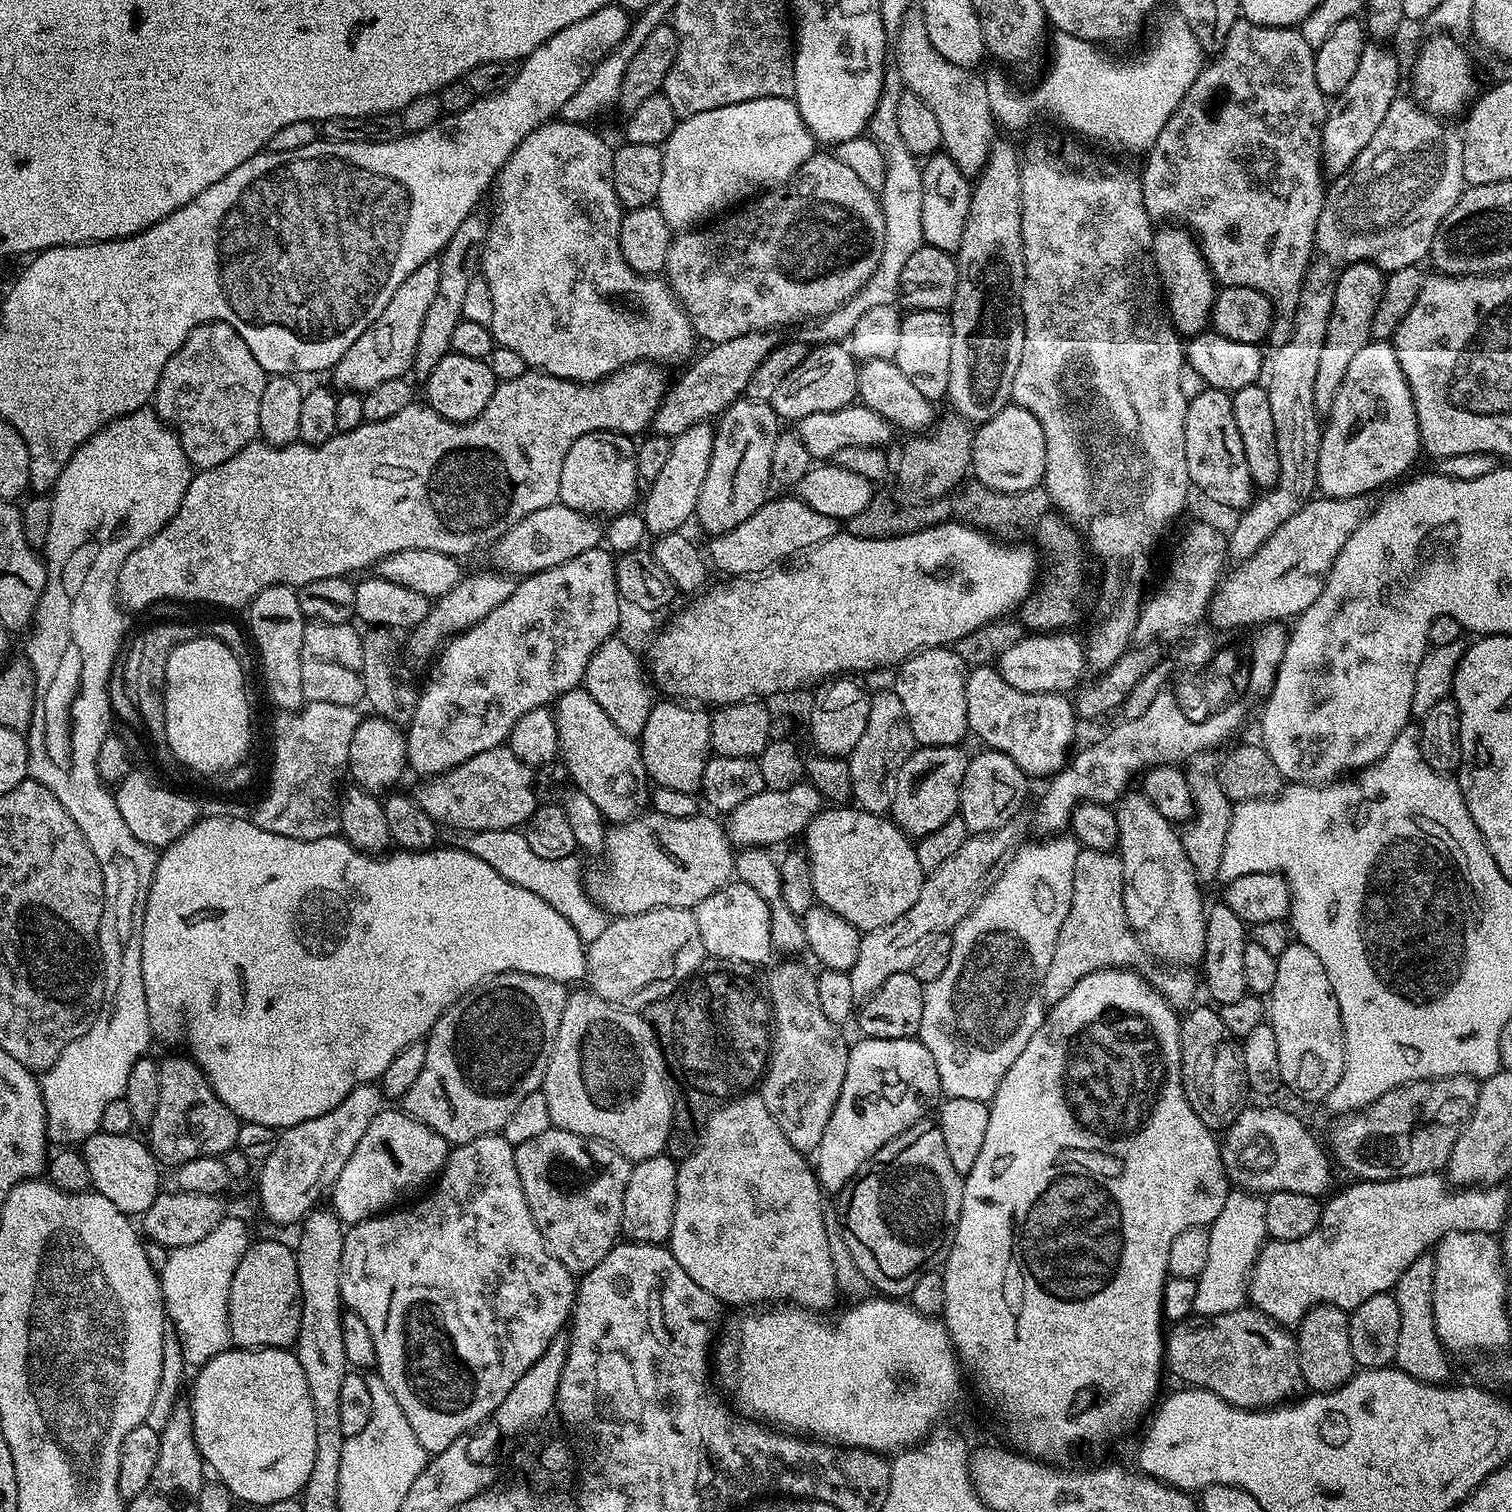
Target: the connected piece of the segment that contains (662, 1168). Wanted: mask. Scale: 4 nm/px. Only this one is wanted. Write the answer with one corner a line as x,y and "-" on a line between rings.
668,1154
651,1156
633,1167
630,1182
626,1182
620,1223
620,1231
629,1241
642,1244
664,1244
667,1241
674,1222
677,1167
677,1161
672,1161

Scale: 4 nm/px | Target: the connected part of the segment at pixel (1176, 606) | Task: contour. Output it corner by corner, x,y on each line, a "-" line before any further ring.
1194,523
1179,540
1161,588
1143,601
1133,639
1140,644
1152,644
1154,640
1174,640
1189,626
1203,621
1223,573
1223,561
1227,561
1227,558
1227,535
1210,524

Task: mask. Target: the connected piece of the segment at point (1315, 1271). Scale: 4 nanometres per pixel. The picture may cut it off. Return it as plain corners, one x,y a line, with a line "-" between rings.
1435,1172
1407,1176
1397,1180
1361,1180
1344,1188
1320,1209
1320,1221
1306,1238
1269,1239
1261,1248
1252,1274
1248,1277
1246,1296
1251,1307
1285,1326
1299,1325
1300,1319
1315,1304
1333,1304
1345,1310
1356,1308
1374,1294
1391,1293
1402,1270
1414,1258
1425,1255
1442,1237
1451,1232
1499,1233
1509,1219
1508,1192
1504,1186
1452,1187

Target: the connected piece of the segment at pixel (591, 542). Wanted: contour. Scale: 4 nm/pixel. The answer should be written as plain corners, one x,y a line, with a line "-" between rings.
559,502
534,510
534,514
523,516
505,536
491,545
490,553
496,563
493,565
505,573
523,578
550,566
558,566
570,558
578,558
578,554
586,554
586,550
601,547
604,528
599,522
595,515
570,510
570,506

